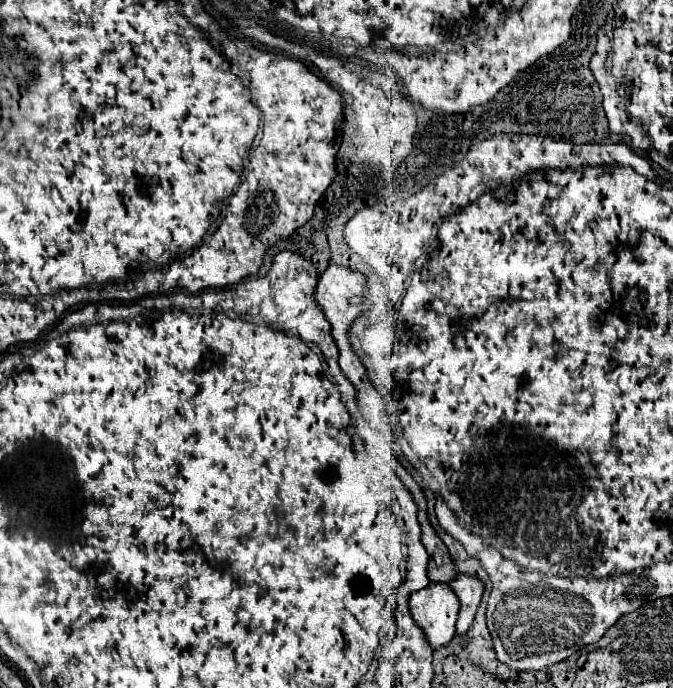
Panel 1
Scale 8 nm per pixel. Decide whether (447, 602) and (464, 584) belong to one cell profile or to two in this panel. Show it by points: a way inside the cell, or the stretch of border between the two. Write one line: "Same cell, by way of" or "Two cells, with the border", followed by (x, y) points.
Two cells, with the border (450, 584), (451, 589), (453, 589), (455, 595), (459, 598), (460, 601), (460, 609), (458, 619), (456, 622), (456, 634)

